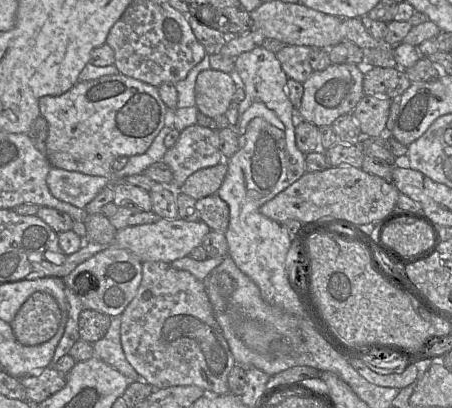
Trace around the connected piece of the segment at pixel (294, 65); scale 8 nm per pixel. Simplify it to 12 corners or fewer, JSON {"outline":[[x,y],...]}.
{"outline":[[309,46],[276,53],[288,78],[304,83],[313,72]]}

